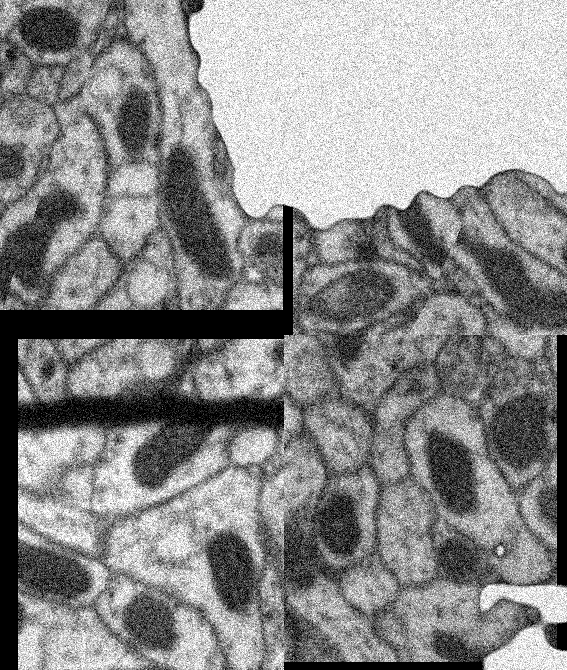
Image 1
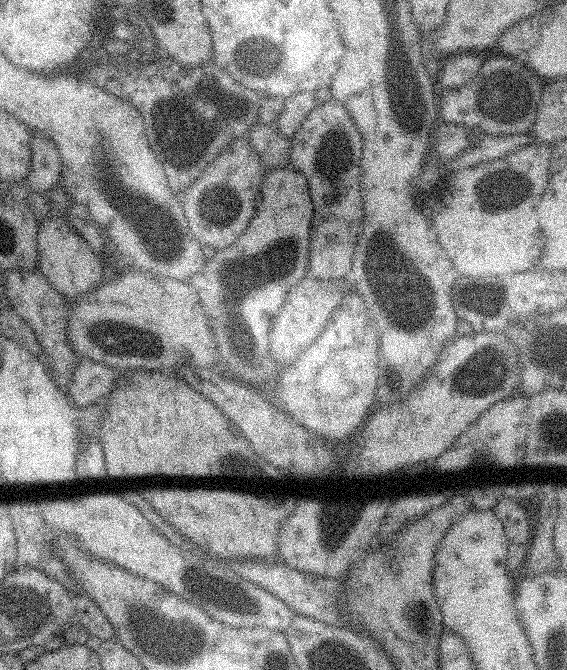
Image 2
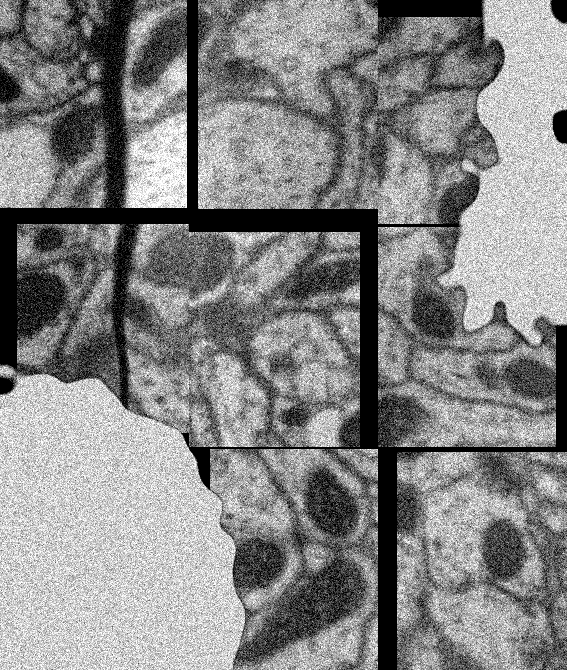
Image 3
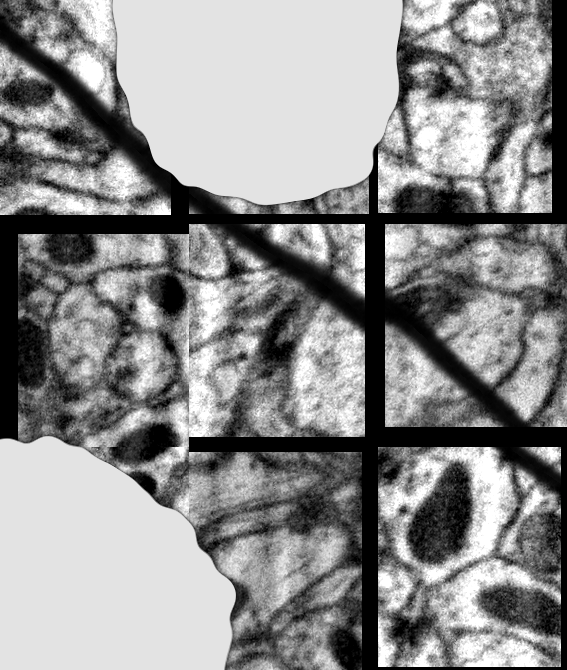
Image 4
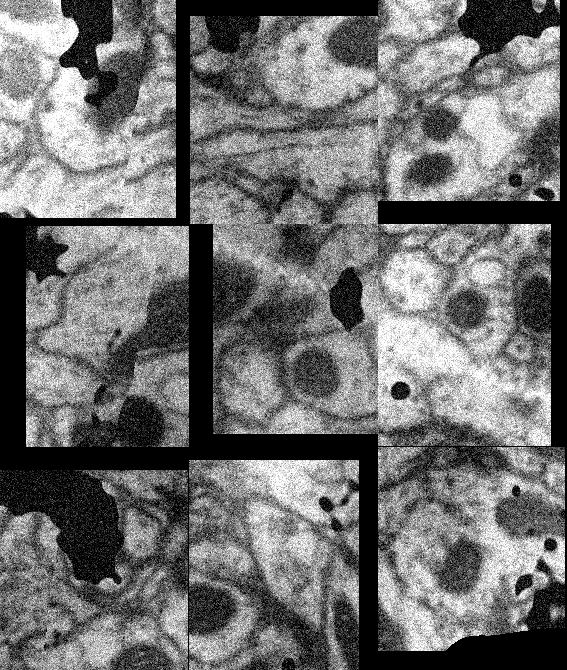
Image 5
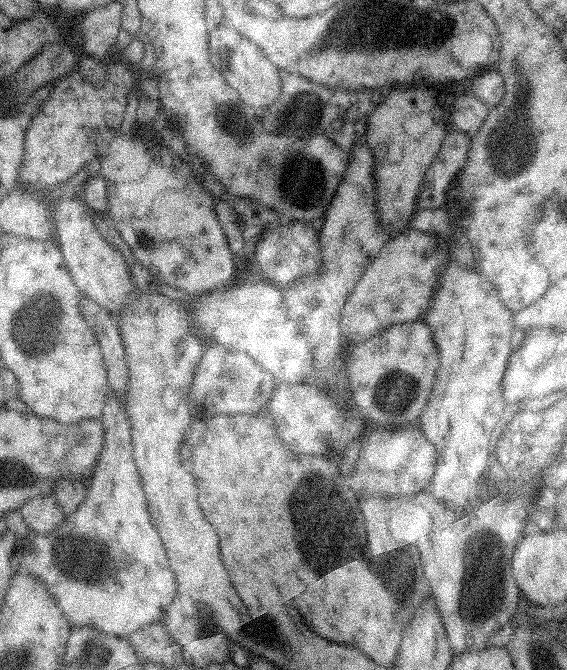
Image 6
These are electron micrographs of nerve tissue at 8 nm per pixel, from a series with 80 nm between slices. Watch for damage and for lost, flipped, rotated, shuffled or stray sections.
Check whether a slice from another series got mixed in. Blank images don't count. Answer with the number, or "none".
none

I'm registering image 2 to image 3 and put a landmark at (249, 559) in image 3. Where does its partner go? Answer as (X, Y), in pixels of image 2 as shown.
(553, 443)

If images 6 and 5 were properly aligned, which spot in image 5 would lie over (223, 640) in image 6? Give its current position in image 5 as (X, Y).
(7, 168)

